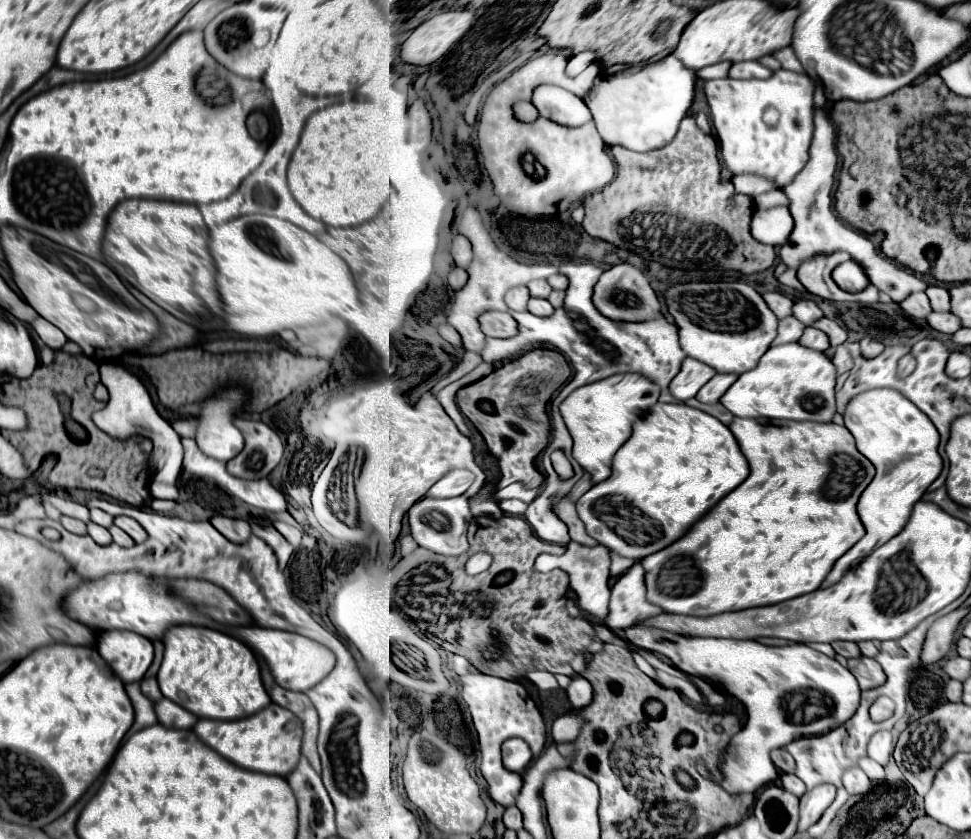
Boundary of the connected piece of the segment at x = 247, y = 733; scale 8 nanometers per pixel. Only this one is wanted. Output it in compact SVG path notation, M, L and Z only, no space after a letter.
M271 703L259 713L237 721L199 719L193 731L199 735L203 743L207 743L219 755L249 771L287 777L297 767L297 761L301 757L301 739L303 739L301 719L293 715L289 709L279 707L277 703Z

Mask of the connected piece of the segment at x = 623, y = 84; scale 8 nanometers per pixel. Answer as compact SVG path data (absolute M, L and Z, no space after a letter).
M675 55L653 61L639 69L629 67L615 75L599 75L585 95L601 137L609 145L623 145L633 151L651 151L667 145L693 103L695 71L689 71Z

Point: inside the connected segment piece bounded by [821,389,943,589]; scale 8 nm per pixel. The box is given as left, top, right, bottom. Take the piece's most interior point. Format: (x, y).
(894, 435)

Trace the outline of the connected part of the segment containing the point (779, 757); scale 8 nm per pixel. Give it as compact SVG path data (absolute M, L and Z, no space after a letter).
M785 749L771 751L771 759L773 759L775 767L779 767L783 773L793 773L795 771L795 761L793 761L793 757Z

